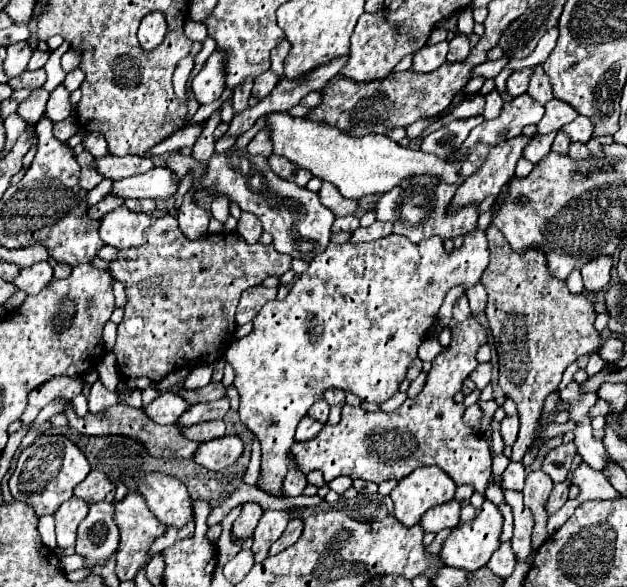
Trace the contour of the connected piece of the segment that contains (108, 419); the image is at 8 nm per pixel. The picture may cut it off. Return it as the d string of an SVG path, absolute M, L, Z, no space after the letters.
M119 402L119 404L115 404L115 406L109 406L107 410L97 412L97 414L87 412L85 416L77 416L73 404L67 404L63 414L65 414L67 420L69 420L69 428L73 428L73 430L77 430L77 432L83 432L83 434L89 434L89 436L125 434L125 436L131 436L131 438L141 440L141 442L145 444L147 452L151 452L151 456L157 456L157 458L161 458L161 456L191 458L193 452L195 452L195 448L199 446L199 444L187 440L187 438L179 432L179 428L177 428L175 424L171 424L171 426L161 426L161 424L153 422L149 416L145 416L143 408L133 408L133 406L123 404L123 402Z

